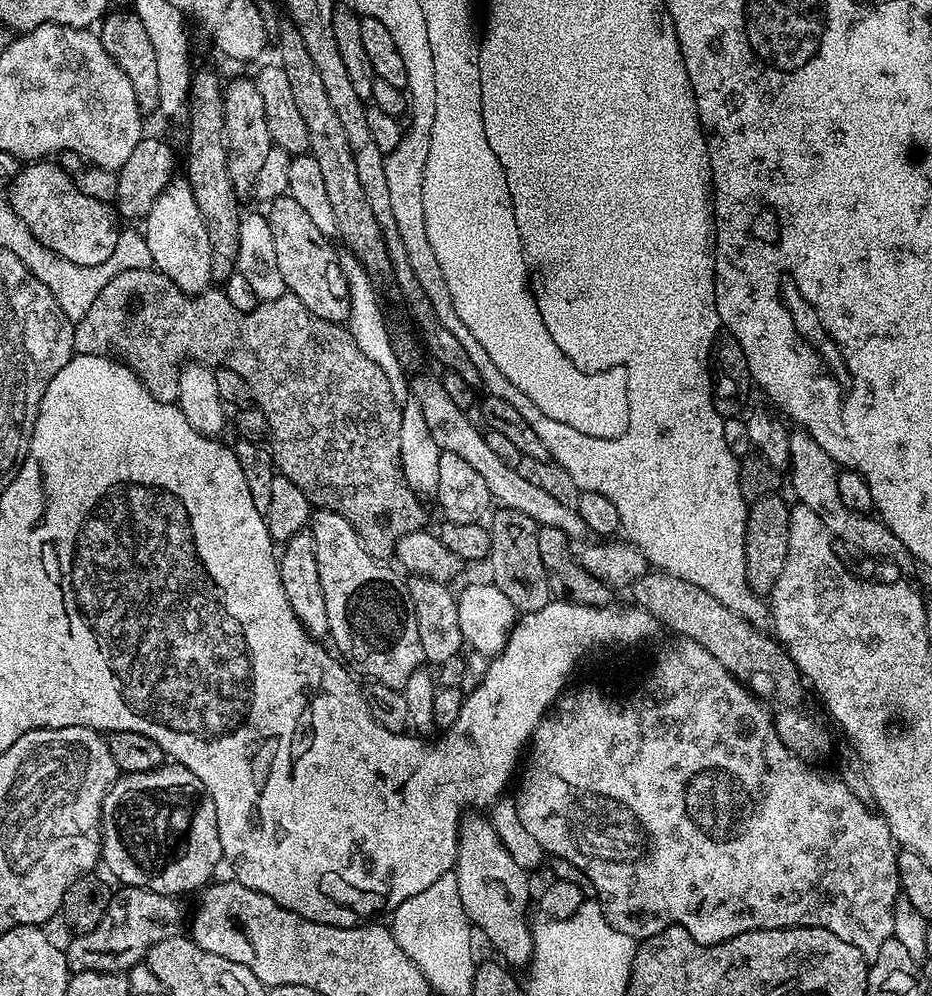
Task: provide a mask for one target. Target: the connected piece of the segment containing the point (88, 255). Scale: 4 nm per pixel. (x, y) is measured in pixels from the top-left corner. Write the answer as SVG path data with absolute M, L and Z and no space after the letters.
M56 162L25 163L8 185L6 199L42 246L78 266L98 266L106 262L106 258L114 254L114 246L118 246L122 228L116 225L117 209L82 194L75 179L52 163Z

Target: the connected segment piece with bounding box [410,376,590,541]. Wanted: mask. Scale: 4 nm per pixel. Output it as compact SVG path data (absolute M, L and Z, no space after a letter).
M418 376L410 384L411 393L414 399L422 406L422 414L426 417L426 422L430 426L430 434L434 437L434 442L438 442L441 452L458 454L458 458L463 458L467 464L472 467L480 477L486 481L486 486L490 490L493 501L499 507L518 510L521 514L527 514L528 517L534 518L534 522L541 528L554 526L554 530L562 530L562 534L568 536L569 541L589 539L590 533L586 522L582 522L582 514L578 514L576 509L565 506L564 503L558 502L558 498L553 498L542 486L534 482L526 482L522 478L519 468L512 468L494 450L490 450L486 442L484 432L476 429L468 419L469 413L462 411L446 395L443 379L432 376Z

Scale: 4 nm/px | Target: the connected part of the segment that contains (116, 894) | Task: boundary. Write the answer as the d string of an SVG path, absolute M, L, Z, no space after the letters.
M120 886L112 893L112 900L106 906L106 914L102 914L102 922L98 922L98 926L94 926L94 930L89 932L81 932L71 937L72 941L66 944L66 955L68 958L69 969L73 973L77 972L119 972L121 974L127 973L128 969L133 968L135 964L141 963L147 957L147 954L151 948L158 942L162 942L167 936L179 936L181 935L183 926L186 924L186 916L184 920L184 908L180 905L181 901L174 896L167 896L166 894L158 894L157 892L150 891L149 888L129 888L127 886Z

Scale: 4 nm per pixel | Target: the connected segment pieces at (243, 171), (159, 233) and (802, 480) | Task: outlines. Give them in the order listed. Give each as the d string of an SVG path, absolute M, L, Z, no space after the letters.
M240 76L237 80L227 81L227 83L224 84L224 136L228 140L226 142L226 150L228 151L228 165L230 166L230 182L234 182L234 190L237 196L241 198L247 197L247 192L249 195L249 193L255 189L258 170L262 170L265 159L270 155L270 150L274 147L272 139L270 138L270 130L266 127L266 105L262 102L262 94L258 94L258 86L256 85L255 79L248 77L247 80L246 77Z
M173 179L168 188L153 204L142 224L146 246L150 246L152 262L157 272L166 274L185 294L199 294L213 283L210 238L206 234L206 222L194 202L194 194L187 179Z
M803 430L793 431L788 441L792 455L790 473L792 472L792 488L796 491L795 499L810 506L810 510L814 510L818 518L822 518L828 535L841 545L849 544L868 556L877 556L880 560L893 560L900 568L913 567L914 561L909 556L906 546L898 542L896 535L884 525L883 520L863 512L846 510L842 497L838 495L838 466L832 461L830 454L826 454L826 450L822 450L822 446L818 446L818 442L814 442L814 438L810 438L810 434Z

